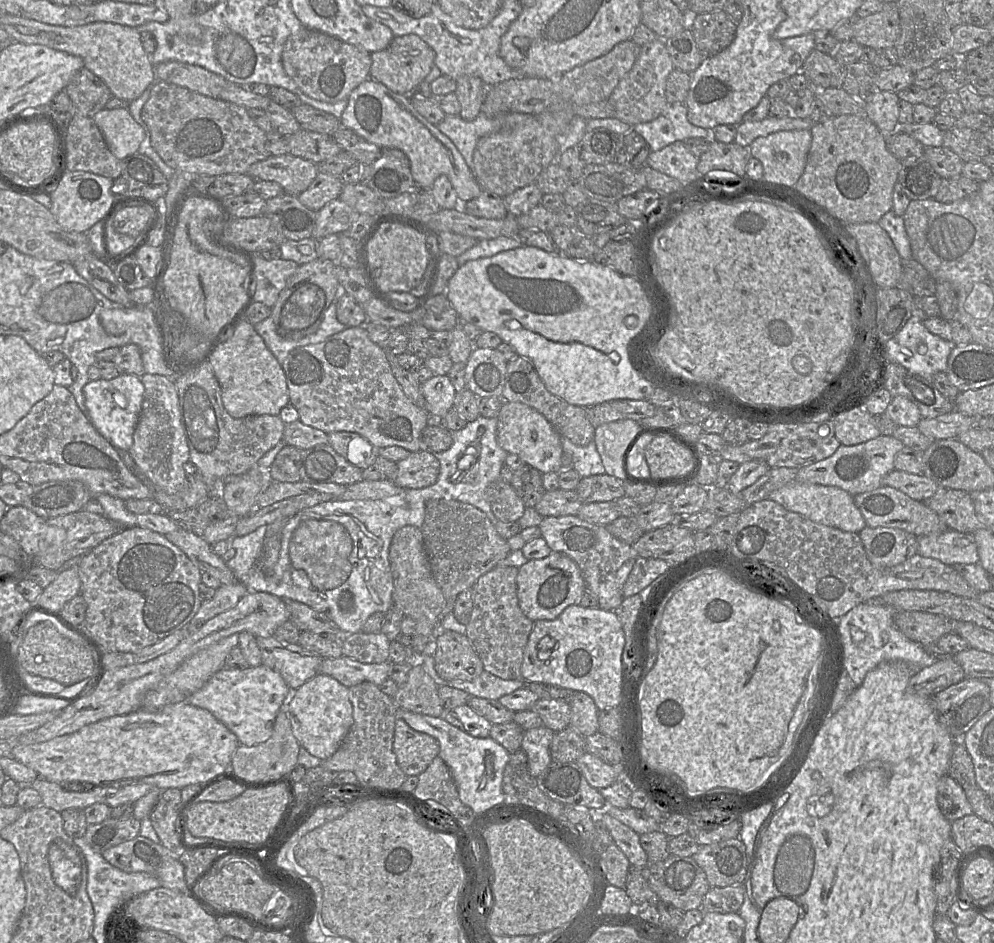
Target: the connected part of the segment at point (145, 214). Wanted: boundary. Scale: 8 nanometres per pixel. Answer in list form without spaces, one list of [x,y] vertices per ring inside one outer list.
[[[133,203],[119,209],[107,222],[107,244],[112,259],[116,260],[137,242],[152,218],[149,205]]]

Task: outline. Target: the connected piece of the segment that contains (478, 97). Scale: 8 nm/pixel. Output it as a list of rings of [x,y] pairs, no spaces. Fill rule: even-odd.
[[[461,76],[456,79],[455,94],[461,106],[460,116],[465,121],[474,120],[482,111],[486,93],[483,81],[474,76]]]

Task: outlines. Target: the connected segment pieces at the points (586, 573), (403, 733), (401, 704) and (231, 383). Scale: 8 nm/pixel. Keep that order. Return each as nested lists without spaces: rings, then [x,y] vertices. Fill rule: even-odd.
[[[577,515],[543,517],[538,525],[549,548],[568,556],[577,564],[583,577],[584,590],[597,598],[599,608],[614,611],[624,599],[623,586],[637,555],[631,545],[612,536],[605,526],[586,522]]]
[[[397,718],[393,751],[400,769],[407,776],[418,776],[438,756],[440,745],[434,737],[413,730],[403,719]]]
[[[414,664],[407,681],[393,697],[398,708],[440,718],[443,711],[438,687],[421,664]]]
[[[243,319],[232,335],[214,350],[208,361],[221,387],[222,402],[233,418],[251,415],[279,415],[289,401],[282,365],[267,348],[254,325]]]

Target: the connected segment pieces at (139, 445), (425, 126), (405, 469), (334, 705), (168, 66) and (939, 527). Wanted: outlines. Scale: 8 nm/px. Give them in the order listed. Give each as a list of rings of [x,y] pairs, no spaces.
[[[145,373],[140,379],[144,385],[144,398],[140,417],[133,434],[133,445],[128,453],[143,471],[150,484],[168,494],[176,494],[185,487],[187,476],[184,465],[190,461],[189,447],[181,424],[176,385],[173,378],[163,375]]]
[[[368,78],[348,96],[340,118],[342,127],[353,130],[366,141],[381,149],[398,149],[409,159],[416,187],[432,188],[434,181],[445,175],[456,191],[460,204],[475,199],[481,187],[454,143],[436,125],[430,123],[413,107],[410,95],[401,95]]]
[[[429,450],[410,452],[409,456],[397,464],[393,482],[403,489],[421,489],[436,483],[440,473],[440,463]]]
[[[318,673],[296,690],[290,690],[289,718],[299,745],[326,760],[337,751],[353,724],[349,688],[331,676]]]
[[[166,61],[155,66],[155,77],[185,87],[201,95],[219,99],[224,87],[231,83],[201,66],[178,61]]]
[[[881,486],[877,489],[857,494],[853,497],[855,505],[864,517],[866,526],[872,528],[898,528],[912,533],[917,537],[942,533],[948,529],[941,518],[923,501],[914,500],[893,487]]]

